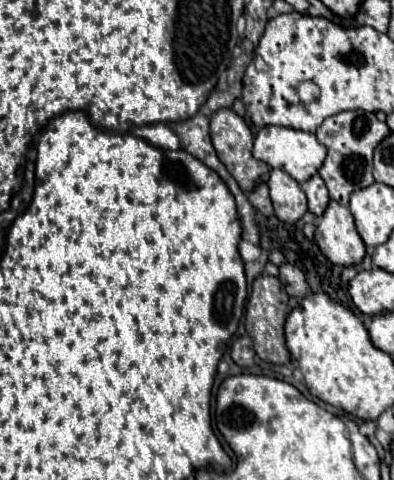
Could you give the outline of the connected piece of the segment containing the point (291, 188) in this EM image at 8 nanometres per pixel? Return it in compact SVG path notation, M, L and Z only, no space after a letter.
M282 169L270 171L268 187L270 187L270 199L272 199L272 205L274 205L274 213L280 221L296 223L308 211L304 191Z

